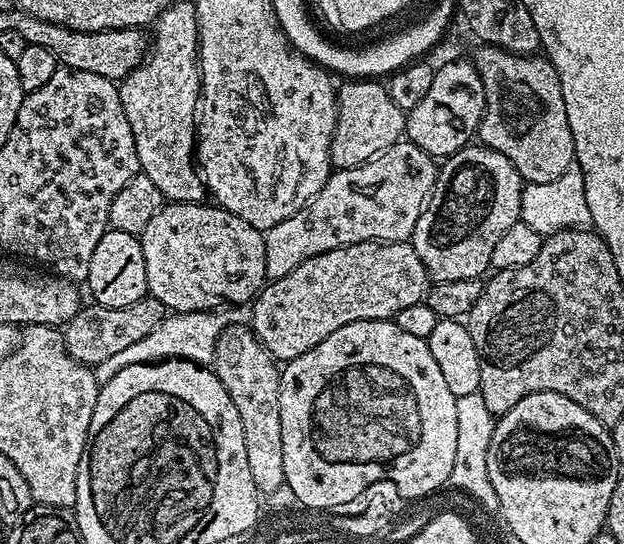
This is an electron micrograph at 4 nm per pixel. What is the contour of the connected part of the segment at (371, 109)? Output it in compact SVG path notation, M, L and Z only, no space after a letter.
M345 80L339 86L339 113L329 161L338 170L355 168L389 150L405 138L406 111L391 100L388 85L377 80Z

